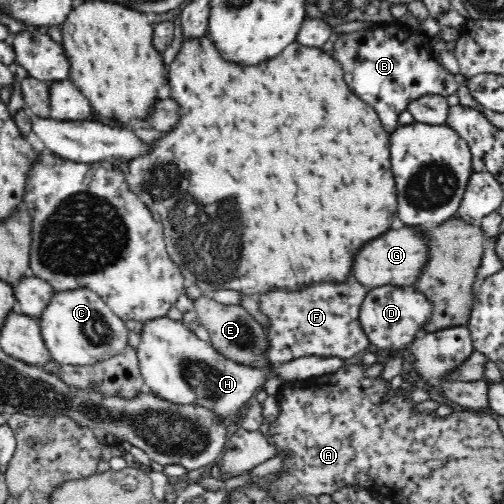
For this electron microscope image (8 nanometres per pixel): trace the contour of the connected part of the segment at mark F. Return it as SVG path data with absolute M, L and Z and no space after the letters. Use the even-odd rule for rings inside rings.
M356 281L338 288L326 288L326 284L322 284L322 288L307 288L293 294L274 291L257 298L261 310L271 319L268 329L273 346L269 356L273 362L283 364L305 356L345 360L368 348L366 335L362 334L358 322L358 310L368 289Z

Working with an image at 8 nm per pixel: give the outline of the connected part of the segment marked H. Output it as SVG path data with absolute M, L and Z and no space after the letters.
M167 316L147 321L137 355L146 391L162 402L211 411L215 426L227 426L232 420L236 421L248 400L263 386L261 372L222 358L210 342L196 337L187 323Z

